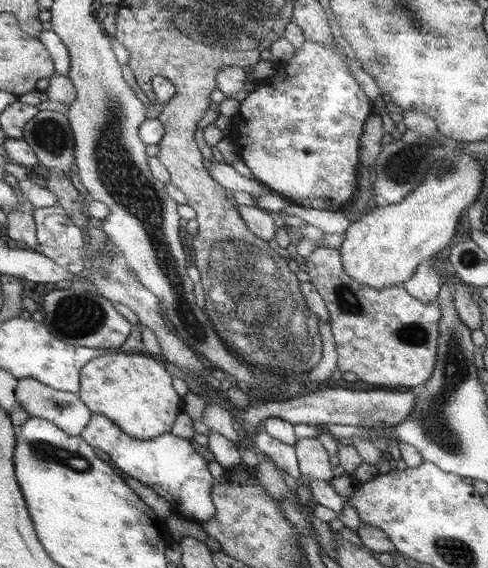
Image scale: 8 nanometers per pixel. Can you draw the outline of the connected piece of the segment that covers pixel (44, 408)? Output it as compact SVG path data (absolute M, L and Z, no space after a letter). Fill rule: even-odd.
M31 377L20 379L19 388L16 391L19 404L23 405L33 417L51 420L73 436L81 436L87 426L94 422L94 412L89 409L89 405L78 393L57 390Z

